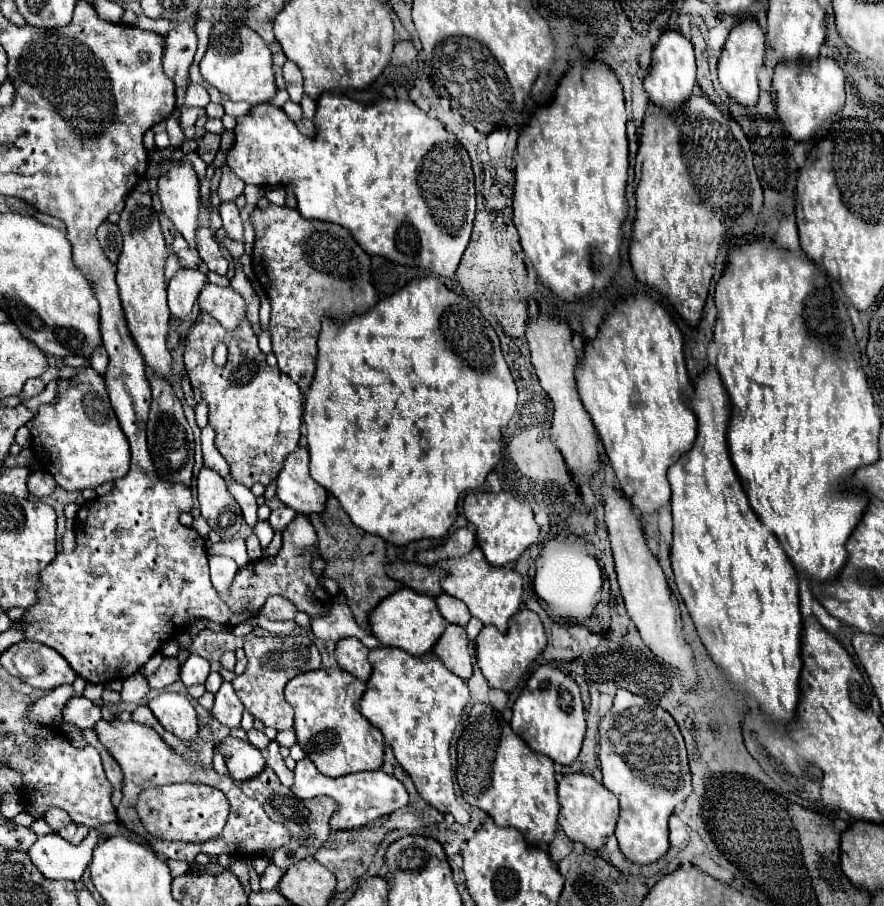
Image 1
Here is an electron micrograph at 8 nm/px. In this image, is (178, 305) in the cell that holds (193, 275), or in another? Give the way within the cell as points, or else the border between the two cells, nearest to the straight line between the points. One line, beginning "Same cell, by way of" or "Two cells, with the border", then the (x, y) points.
Same cell, by way of (175, 303)

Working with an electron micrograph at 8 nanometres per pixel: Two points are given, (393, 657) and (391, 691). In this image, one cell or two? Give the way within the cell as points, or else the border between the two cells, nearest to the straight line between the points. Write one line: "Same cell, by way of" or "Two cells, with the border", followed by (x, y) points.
Same cell, by way of (393, 674)

